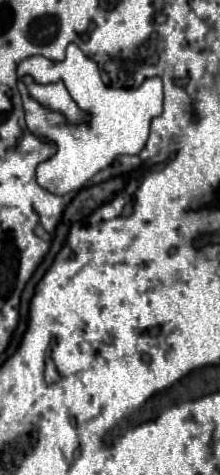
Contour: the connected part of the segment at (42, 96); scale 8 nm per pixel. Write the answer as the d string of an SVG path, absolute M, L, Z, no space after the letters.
M61 83L47 85L47 87L29 87L29 91L39 103L47 103L51 109L63 111L71 121L81 119L79 107L69 99L69 93L65 91L65 87Z

